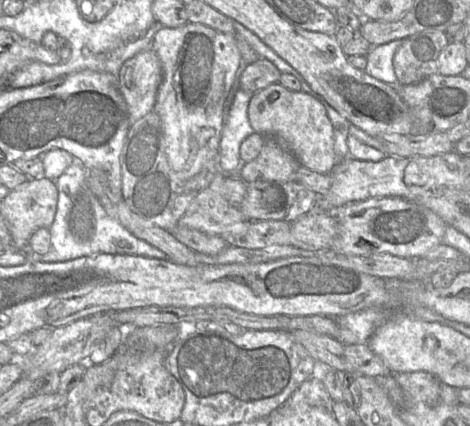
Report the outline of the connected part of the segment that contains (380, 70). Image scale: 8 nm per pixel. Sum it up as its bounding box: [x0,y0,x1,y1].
[365,40,403,85]

